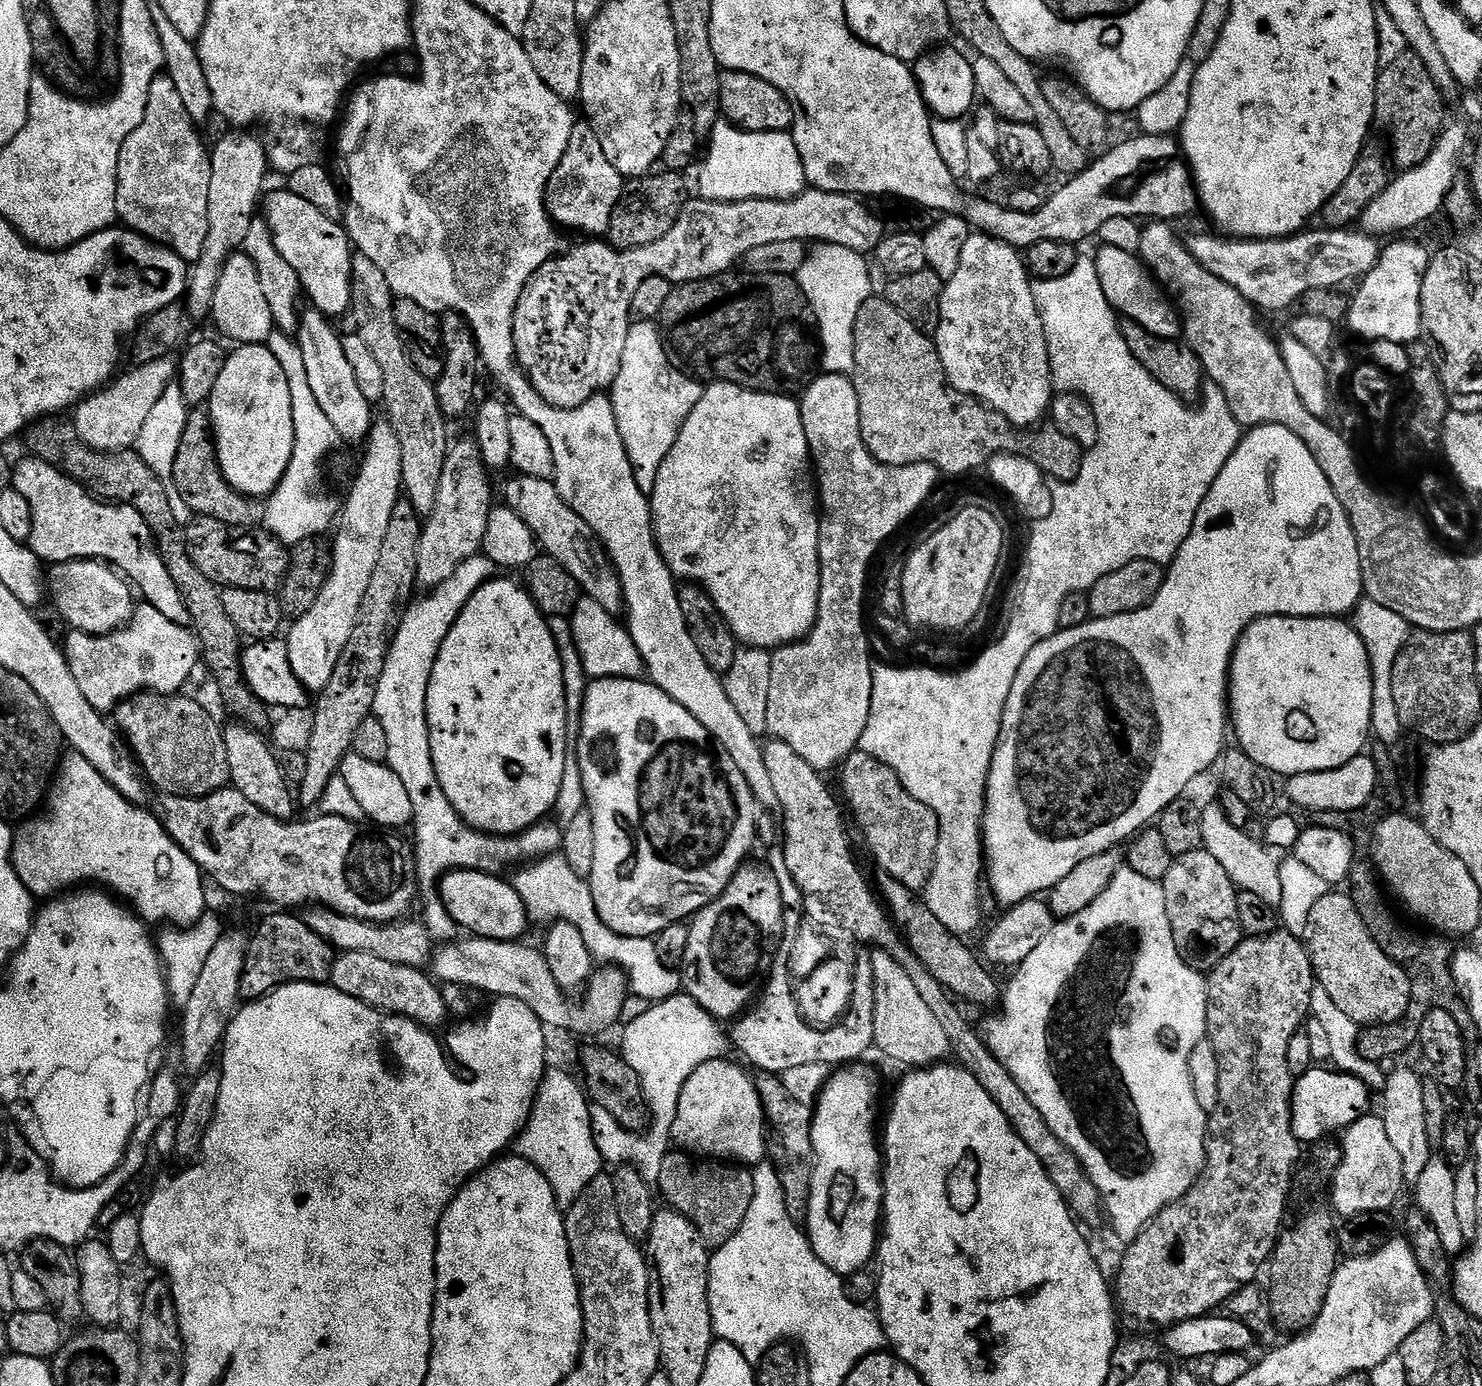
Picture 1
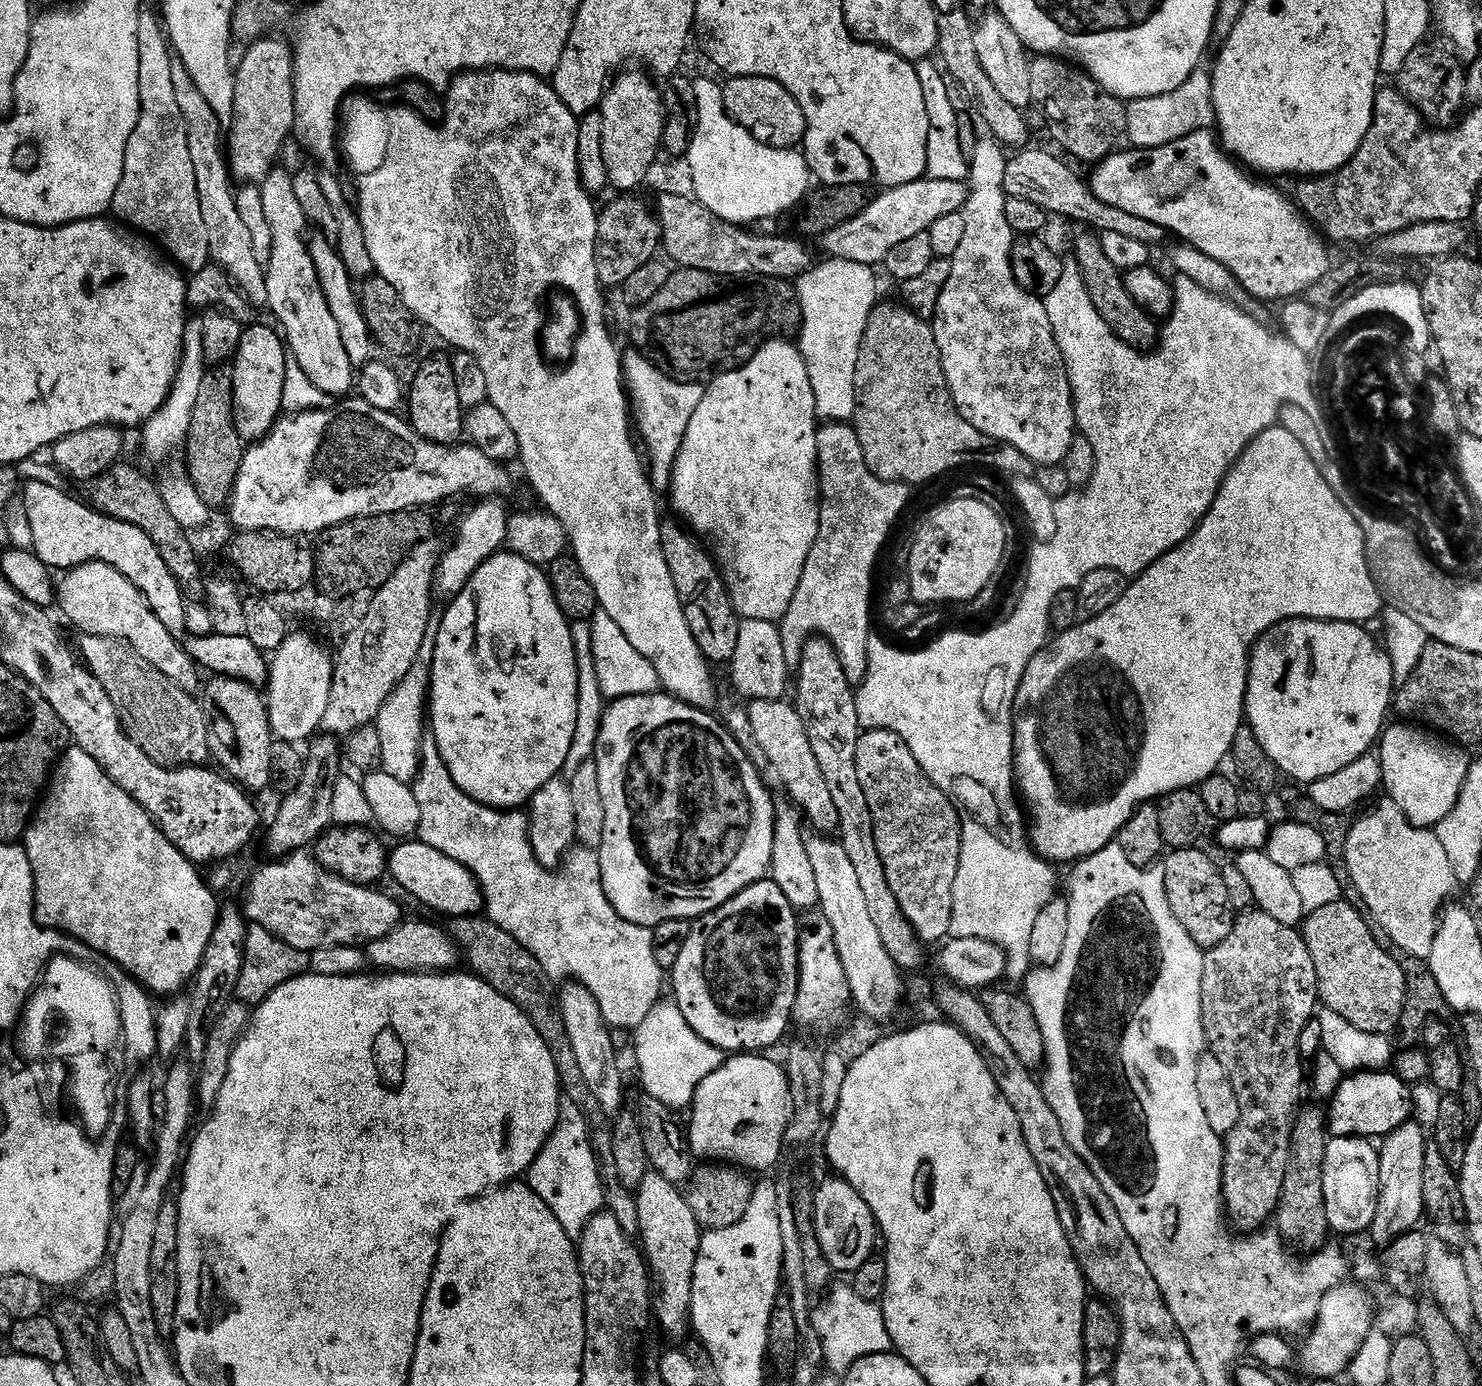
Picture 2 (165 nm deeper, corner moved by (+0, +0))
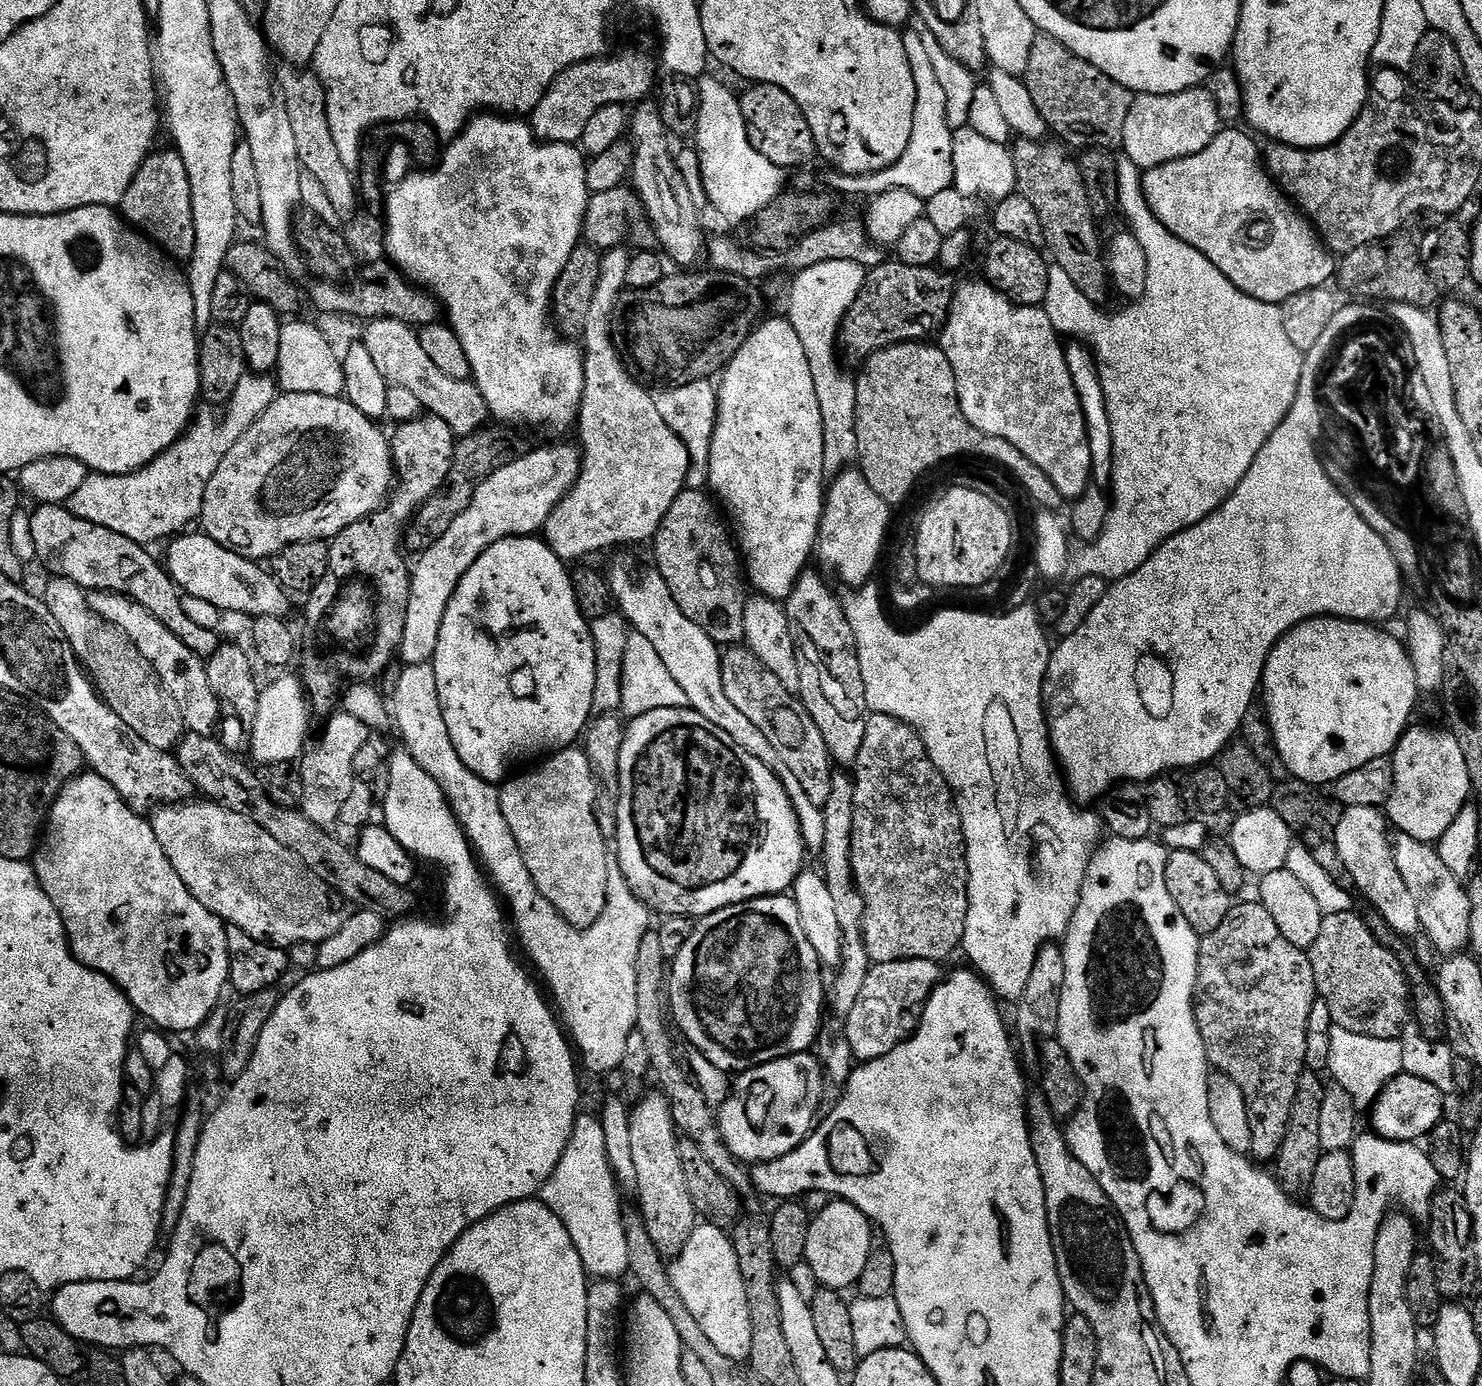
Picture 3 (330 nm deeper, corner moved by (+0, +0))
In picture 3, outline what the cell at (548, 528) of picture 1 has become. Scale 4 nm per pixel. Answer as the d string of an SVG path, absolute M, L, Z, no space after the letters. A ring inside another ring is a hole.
M283 393L277 395L269 409L242 434L238 442L234 443L230 452L222 460L222 464L218 466L218 470L215 471L209 485L206 486L205 500L202 502L198 519L200 524L204 523L202 525L204 535L214 538L214 542L226 546L226 550L234 550L240 556L245 556L247 560L264 562L264 559L267 561L269 558L273 558L292 543L301 543L304 540L327 541L342 530L346 530L346 526L364 520L387 501L394 488L394 465L392 463L390 436L387 431L384 433L379 427L381 425L377 421L371 420L366 414L362 414L347 398L328 397L316 393Z

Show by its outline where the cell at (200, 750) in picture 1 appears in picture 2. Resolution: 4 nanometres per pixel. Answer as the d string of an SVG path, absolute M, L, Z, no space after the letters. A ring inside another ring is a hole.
M81 635L79 655L89 672L102 682L106 694L114 702L116 711L120 714L120 719L124 721L124 731L128 737L136 743L141 750L161 768L190 768L193 766L204 766L209 763L212 751L210 750L210 716L205 705L195 699L193 693L182 690L162 670L154 670L142 654L138 654L126 642L118 638L106 638L105 636L85 636Z

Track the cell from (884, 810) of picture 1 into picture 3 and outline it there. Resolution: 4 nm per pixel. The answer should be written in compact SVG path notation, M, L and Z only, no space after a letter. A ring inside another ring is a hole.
M893 716L868 717L866 738L854 765L852 869L864 900L864 941L873 964L930 959L944 962L964 943L968 913L968 859L958 797L930 762L922 738Z

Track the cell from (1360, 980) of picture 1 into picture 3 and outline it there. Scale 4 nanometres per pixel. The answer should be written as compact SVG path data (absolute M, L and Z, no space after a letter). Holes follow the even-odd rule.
M1355 911L1325 916L1318 942L1307 949L1314 970L1316 994L1330 1006L1333 1025L1366 1038L1395 1040L1405 1031L1410 1016L1408 980L1400 960L1366 926L1363 915Z

